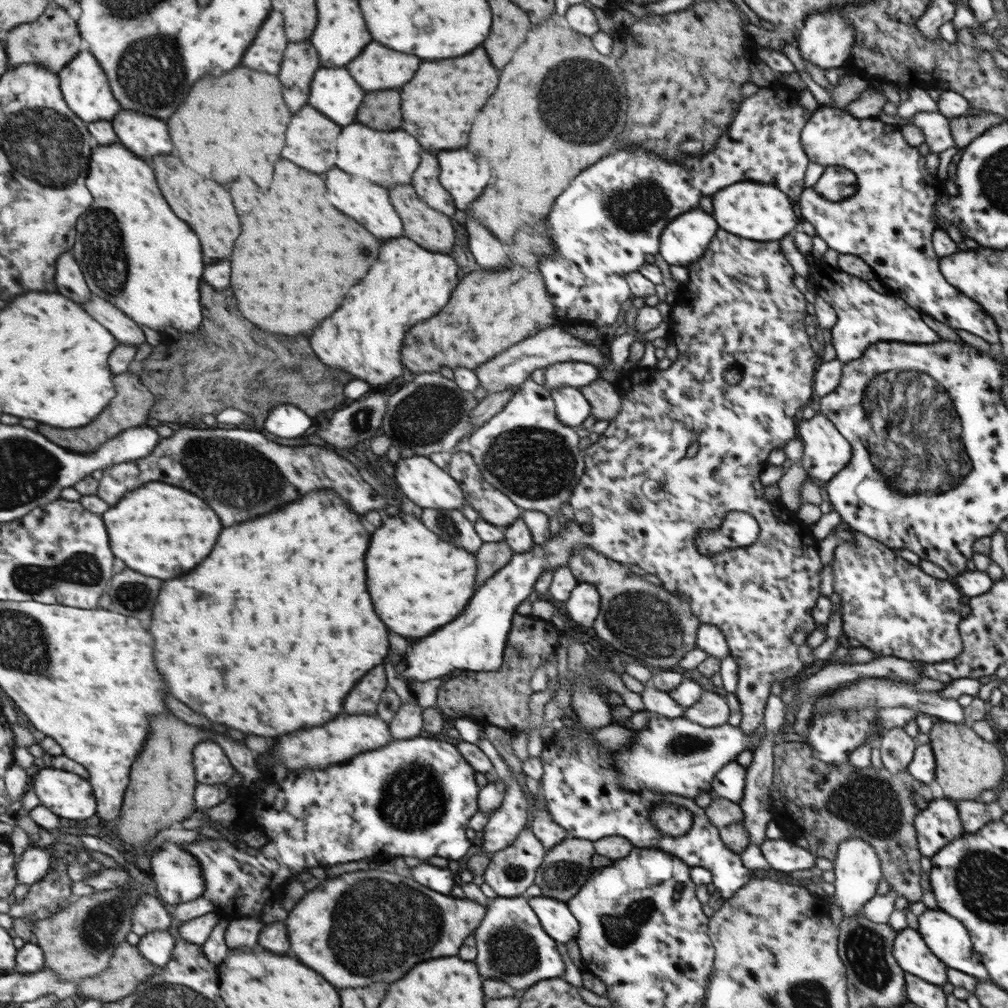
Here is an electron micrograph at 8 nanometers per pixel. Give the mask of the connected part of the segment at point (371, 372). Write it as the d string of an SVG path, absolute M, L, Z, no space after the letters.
M405 235L383 242L379 264L351 288L351 296L331 320L323 320L311 342L319 358L333 366L351 372L351 376L375 386L399 376L399 350L403 332L427 320L445 306L457 284L457 263L446 253L429 252Z

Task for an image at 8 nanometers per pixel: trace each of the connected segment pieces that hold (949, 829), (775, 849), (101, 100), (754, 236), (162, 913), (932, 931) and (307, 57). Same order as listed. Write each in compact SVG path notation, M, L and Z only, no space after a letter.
M945 797L933 799L927 808L918 812L914 827L919 853L927 859L946 847L946 844L958 839L965 831L958 803Z
M785 837L773 840L765 838L758 847L773 871L791 873L793 870L809 870L815 866L813 854L793 846L791 842L785 842Z
M84 49L60 72L62 91L68 105L83 118L85 122L98 120L112 121L123 110L122 104L113 96L112 86L99 59L89 50Z
M741 181L723 188L723 192L715 192L712 198L713 216L715 220L719 220L719 228L741 238L757 242L779 241L797 224L795 212L789 202L790 197L772 184Z
M146 891L140 904L133 911L134 927L132 930L140 937L147 936L152 932L171 928L171 919L160 897Z
M926 908L923 914L917 917L917 931L930 947L930 951L946 965L947 969L959 970L959 972L964 972L978 981L989 982L990 978L986 968L972 949L971 936L967 932L967 929L955 918L952 918L945 912L939 911L937 908Z
M310 39L291 44L291 48L287 48L283 72L279 78L283 80L285 86L283 92L291 112L299 112L305 104L309 104L311 82L319 68L321 68L320 54Z

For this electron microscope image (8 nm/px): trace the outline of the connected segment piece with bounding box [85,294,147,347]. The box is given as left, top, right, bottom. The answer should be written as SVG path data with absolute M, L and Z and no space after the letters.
M93 294L89 298L89 302L85 304L85 308L87 308L87 312L91 312L91 316L95 316L95 320L99 320L105 328L115 332L115 338L119 342L136 347L147 342L143 328L123 310L119 310L115 304L111 304L109 300Z

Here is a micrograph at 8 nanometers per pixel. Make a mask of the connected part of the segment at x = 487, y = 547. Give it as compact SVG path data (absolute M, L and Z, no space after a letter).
M504 538L494 543L482 542L475 552L475 558L479 560L479 586L501 569L513 553Z

